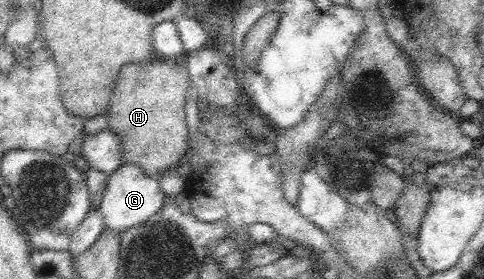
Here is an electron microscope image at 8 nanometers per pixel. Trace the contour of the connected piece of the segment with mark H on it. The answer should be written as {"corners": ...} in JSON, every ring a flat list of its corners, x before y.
{"corners":[[171,58,159,59,157,63,127,63,121,67,111,95,111,103,105,113,108,117,108,128,120,137,124,164,135,164,145,175,155,177,184,162,190,144,186,122,186,97,190,87,187,65,177,65]]}

